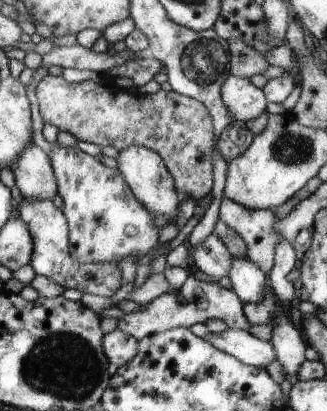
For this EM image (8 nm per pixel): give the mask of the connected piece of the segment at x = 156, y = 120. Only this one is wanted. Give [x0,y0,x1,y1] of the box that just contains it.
[36,76,218,202]

